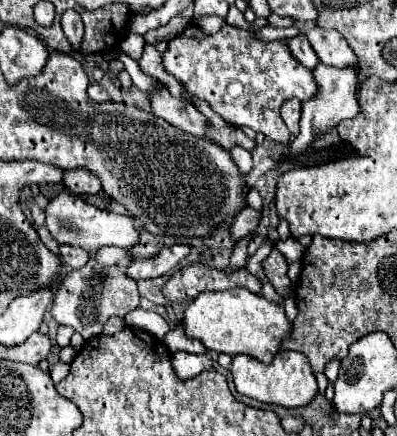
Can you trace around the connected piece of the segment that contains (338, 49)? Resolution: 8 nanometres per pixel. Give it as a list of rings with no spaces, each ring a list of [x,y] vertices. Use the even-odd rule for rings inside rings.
[[[309,30],[307,40],[313,46],[319,62],[337,66],[337,68],[355,68],[359,66],[357,54],[349,48],[347,40],[337,34],[337,30]]]

